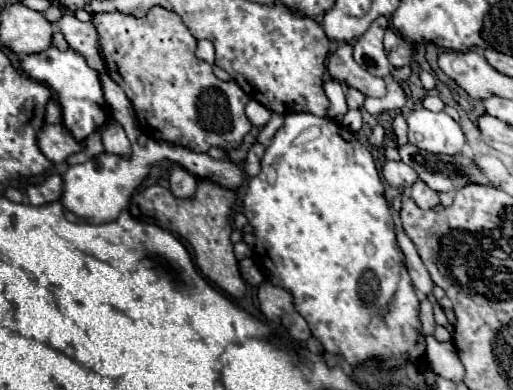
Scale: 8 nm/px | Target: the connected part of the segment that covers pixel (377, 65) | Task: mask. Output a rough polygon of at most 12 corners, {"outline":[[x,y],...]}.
{"outline":[[384,16],[354,42],[354,60],[374,76],[388,76],[382,48]]}

